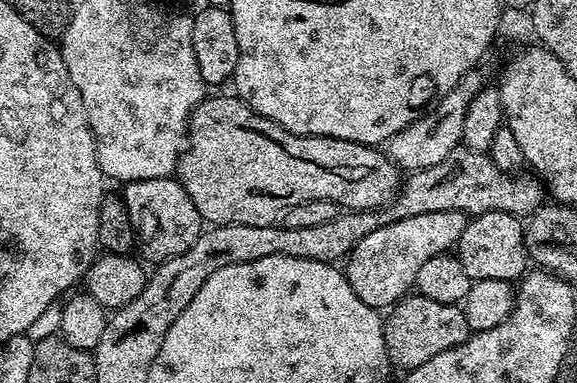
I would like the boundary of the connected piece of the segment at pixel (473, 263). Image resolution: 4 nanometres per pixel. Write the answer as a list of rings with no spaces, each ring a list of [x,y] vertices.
[[[487,212],[471,217],[454,249],[454,255],[462,262],[462,270],[466,270],[471,280],[498,278],[509,282],[519,281],[530,264],[528,248],[524,244],[524,225],[521,217],[505,212]]]

